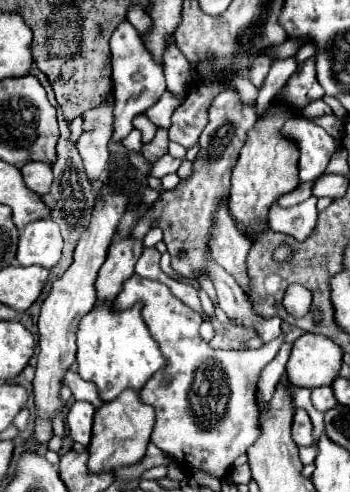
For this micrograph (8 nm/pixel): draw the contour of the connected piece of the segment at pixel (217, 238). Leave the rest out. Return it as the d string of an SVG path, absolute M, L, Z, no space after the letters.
M220 207L212 231L212 257L220 267L224 267L232 277L236 277L236 283L244 291L250 289L250 277L246 267L250 245L252 243L242 235L242 231L232 221L228 209Z

